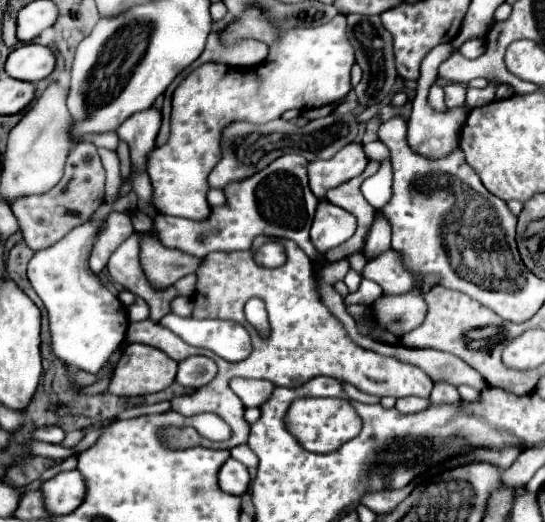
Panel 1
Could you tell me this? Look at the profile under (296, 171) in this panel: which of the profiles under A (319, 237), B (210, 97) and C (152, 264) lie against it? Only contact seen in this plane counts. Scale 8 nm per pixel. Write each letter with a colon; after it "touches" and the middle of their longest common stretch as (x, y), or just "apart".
A: touches (311, 241)
B: touches (185, 217)
C: touches (175, 248)

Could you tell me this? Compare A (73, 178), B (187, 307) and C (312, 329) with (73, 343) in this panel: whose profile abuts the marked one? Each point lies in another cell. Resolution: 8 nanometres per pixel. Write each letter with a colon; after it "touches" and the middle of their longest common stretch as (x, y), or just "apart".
A: touches (62, 238)
B: apart
C: touches (126, 332)

